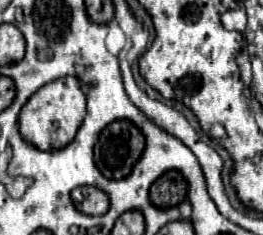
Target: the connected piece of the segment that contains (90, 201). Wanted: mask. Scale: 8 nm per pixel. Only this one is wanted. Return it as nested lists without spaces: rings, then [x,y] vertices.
[[[79,186],[71,192],[73,204],[83,214],[99,216],[109,210],[109,196],[97,186]]]

